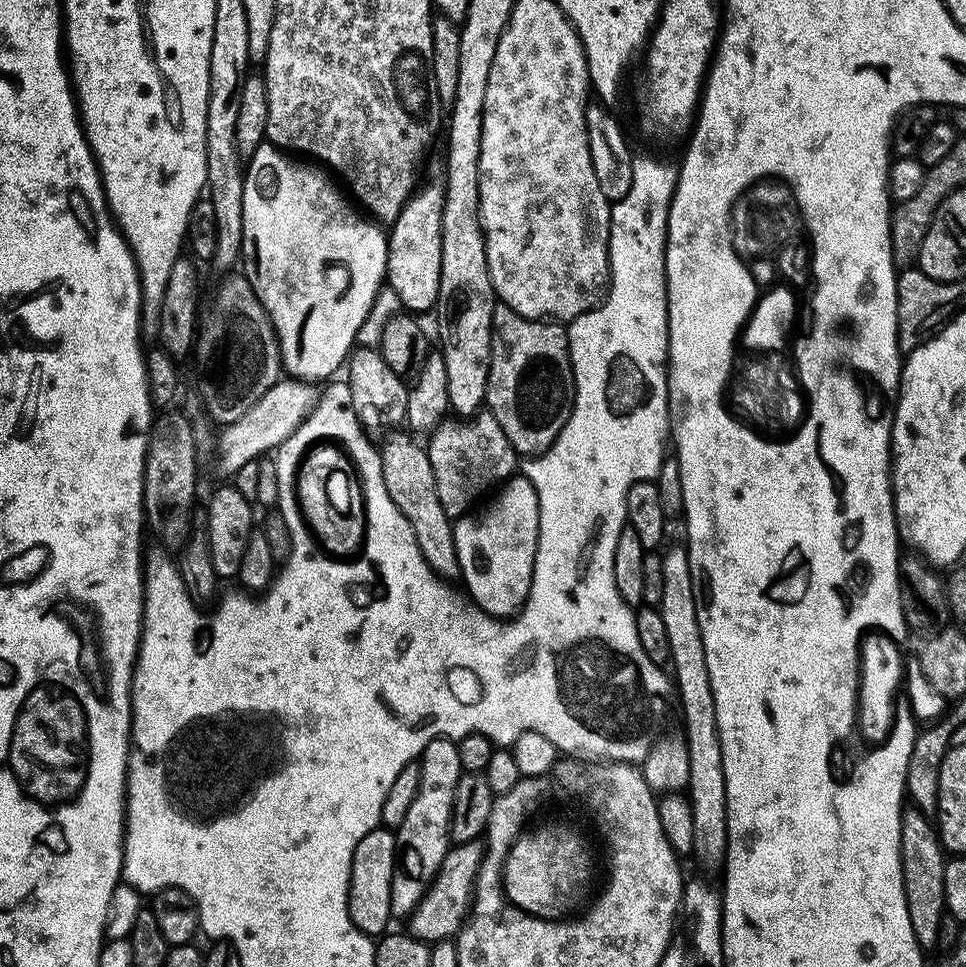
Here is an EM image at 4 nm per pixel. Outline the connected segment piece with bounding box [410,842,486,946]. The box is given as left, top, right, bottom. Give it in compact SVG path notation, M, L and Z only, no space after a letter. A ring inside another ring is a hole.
M480 842L453 847L444 859L440 871L431 881L433 884L428 897L417 906L416 913L412 916L411 935L418 940L423 940L429 946L459 937L469 919L468 906L472 900L474 902L476 878L480 873L481 865L484 864L485 855L485 845Z

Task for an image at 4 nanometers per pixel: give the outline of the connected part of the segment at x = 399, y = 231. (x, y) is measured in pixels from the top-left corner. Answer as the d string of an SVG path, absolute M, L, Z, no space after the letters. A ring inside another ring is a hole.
M436 184L421 187L394 221L391 230L387 287L400 299L401 309L409 313L428 312L441 303L442 250L444 249L444 193Z

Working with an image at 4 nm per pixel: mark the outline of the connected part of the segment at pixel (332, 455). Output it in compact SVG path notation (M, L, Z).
M324 438L322 452L314 452L310 443L296 455L296 464L292 464L292 504L296 504L296 516L300 516L300 528L312 544L312 556L328 554L338 564L346 564L348 558L362 558L364 536L368 534L362 528L370 528L370 508L368 508L368 484L364 484L364 472L360 469L360 460L356 460L353 448L346 438Z

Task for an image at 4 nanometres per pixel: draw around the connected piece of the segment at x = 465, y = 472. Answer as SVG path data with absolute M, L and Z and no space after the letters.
M491 414L445 419L431 433L429 440L432 441L426 444L426 451L430 466L434 466L438 498L442 498L442 510L446 510L454 522L467 517L475 509L472 507L476 499L486 495L495 484L503 485L517 475L518 454Z

